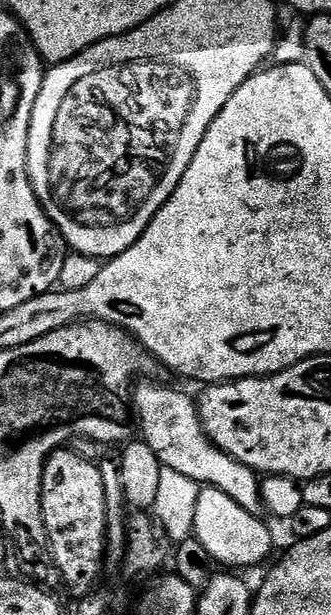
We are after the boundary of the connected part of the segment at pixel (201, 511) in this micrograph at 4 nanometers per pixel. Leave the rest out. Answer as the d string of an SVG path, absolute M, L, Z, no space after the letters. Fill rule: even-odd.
M205 487L202 488L199 503L195 507L193 531L196 541L203 543L203 547L218 566L228 567L233 571L245 571L241 569L249 569L252 565L267 560L273 549L273 537L261 520L258 514L239 507L239 503L231 499L231 495Z

